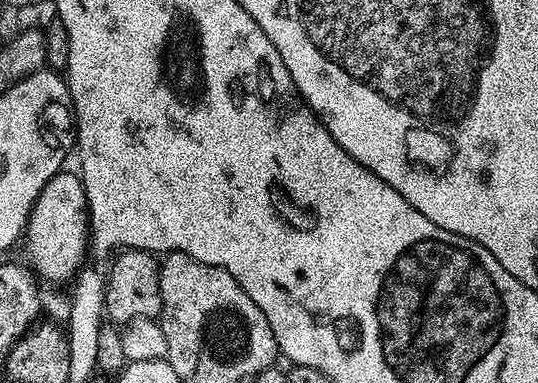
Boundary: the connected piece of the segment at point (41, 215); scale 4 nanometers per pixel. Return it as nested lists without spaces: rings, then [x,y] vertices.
[[[77,172],[57,173],[36,199],[30,212],[28,241],[33,272],[46,281],[73,282],[88,257],[90,215],[86,211],[86,192]]]

